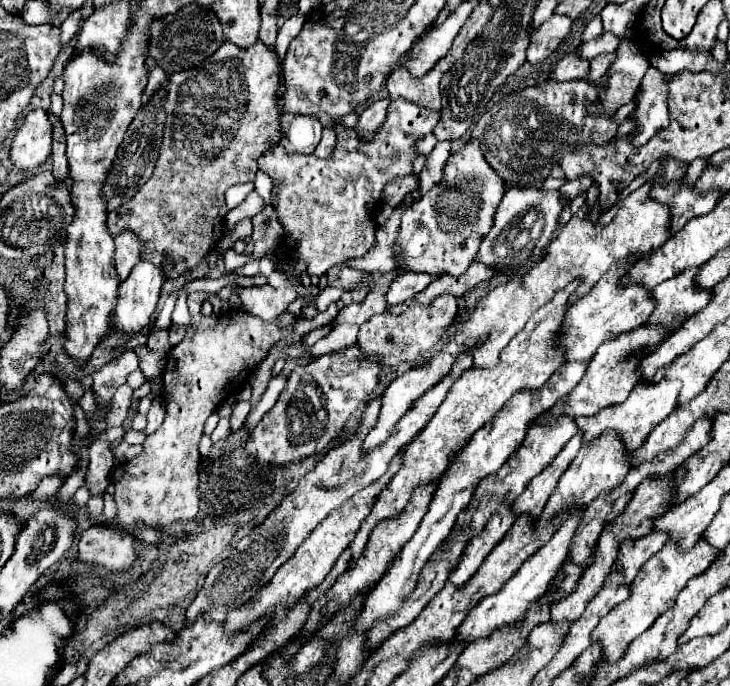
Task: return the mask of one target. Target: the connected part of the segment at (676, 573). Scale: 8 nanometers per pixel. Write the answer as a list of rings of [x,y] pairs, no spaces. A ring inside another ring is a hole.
[[[698,541],[696,547],[690,553],[674,553],[674,545],[666,543],[650,561],[646,561],[638,573],[638,577],[630,585],[630,597],[616,605],[602,621],[596,625],[596,629],[590,635],[592,645],[598,645],[602,649],[602,661],[616,663],[626,653],[630,641],[634,641],[638,635],[642,635],[662,613],[674,607],[674,601],[678,593],[684,589],[688,579],[702,573],[712,561],[714,561],[714,549],[706,545],[706,541]]]

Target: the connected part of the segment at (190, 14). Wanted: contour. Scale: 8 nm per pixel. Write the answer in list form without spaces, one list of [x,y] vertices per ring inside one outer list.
[[[198,3],[184,5],[182,9],[178,9],[172,15],[152,19],[152,23],[148,25],[148,31],[150,31],[148,57],[152,57],[156,61],[156,65],[160,65],[168,75],[200,65],[224,43],[222,23],[220,23],[218,15],[208,7],[200,7]]]

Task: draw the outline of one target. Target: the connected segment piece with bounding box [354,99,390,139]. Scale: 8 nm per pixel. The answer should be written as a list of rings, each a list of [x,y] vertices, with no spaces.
[[[380,99],[380,101],[372,103],[372,107],[368,107],[368,109],[364,109],[364,111],[360,113],[360,121],[358,121],[358,125],[354,127],[354,129],[360,133],[360,137],[372,139],[374,131],[382,125],[382,121],[384,121],[384,117],[386,117],[388,105],[390,105],[390,99]]]

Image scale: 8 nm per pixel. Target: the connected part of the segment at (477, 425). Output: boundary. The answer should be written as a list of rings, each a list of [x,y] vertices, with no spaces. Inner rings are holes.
[[[572,281],[570,287],[558,291],[550,303],[546,303],[542,309],[538,309],[538,313],[534,313],[530,317],[530,321],[514,337],[514,341],[510,341],[506,345],[506,349],[502,349],[500,363],[494,369],[468,369],[452,385],[448,397],[444,399],[444,403],[436,411],[436,415],[414,437],[414,441],[402,451],[400,471],[380,491],[380,495],[376,497],[376,501],[372,505],[370,515],[362,521],[354,541],[348,547],[352,551],[352,561],[356,561],[358,557],[364,555],[372,529],[384,519],[398,517],[406,509],[406,505],[412,499],[412,493],[418,487],[426,487],[426,485],[434,483],[446,471],[446,465],[450,465],[450,459],[454,457],[454,453],[458,449],[462,449],[462,445],[466,445],[466,441],[470,441],[470,437],[478,429],[482,429],[482,425],[490,423],[492,417],[506,405],[506,401],[512,395],[516,395],[520,391],[540,389],[548,381],[548,377],[560,367],[558,355],[548,347],[548,343],[550,343],[550,337],[554,337],[554,329],[558,329],[558,321],[562,321],[562,313],[566,313],[566,309],[568,309],[566,301],[568,301],[570,293],[574,293],[576,287],[578,287],[578,281]]]

